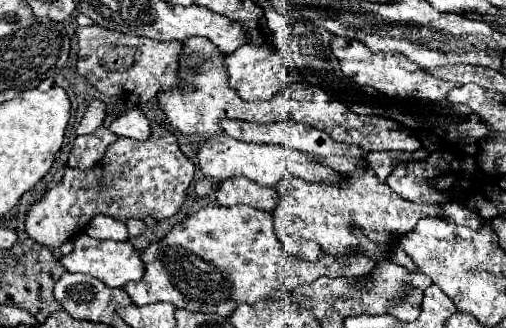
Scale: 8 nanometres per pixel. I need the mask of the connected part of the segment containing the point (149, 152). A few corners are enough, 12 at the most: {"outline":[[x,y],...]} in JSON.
{"outline":[[120,137],[90,171],[66,167],[30,207],[48,249],[98,213],[172,217],[194,165],[176,137]]}

